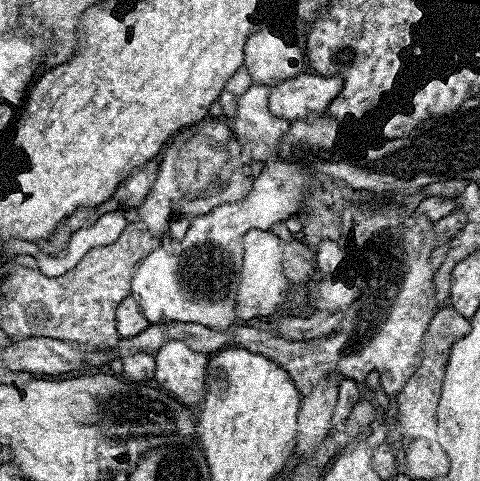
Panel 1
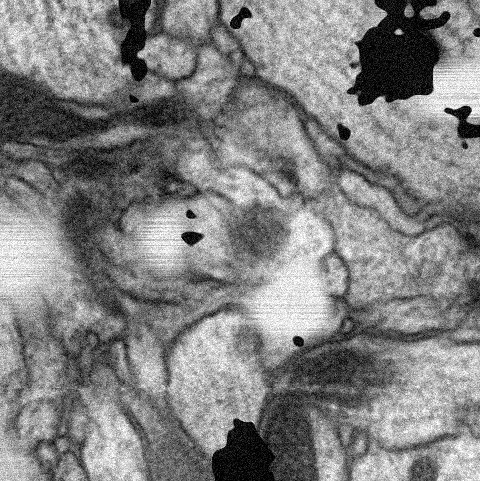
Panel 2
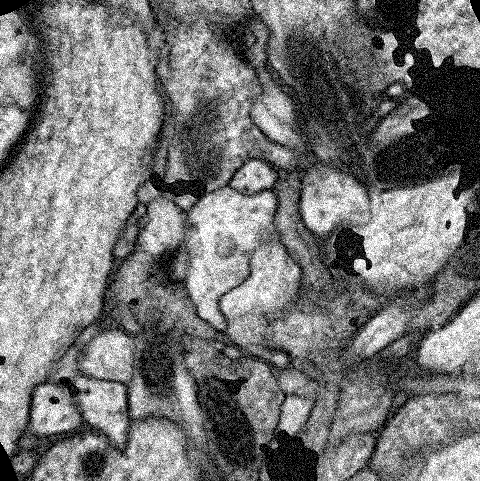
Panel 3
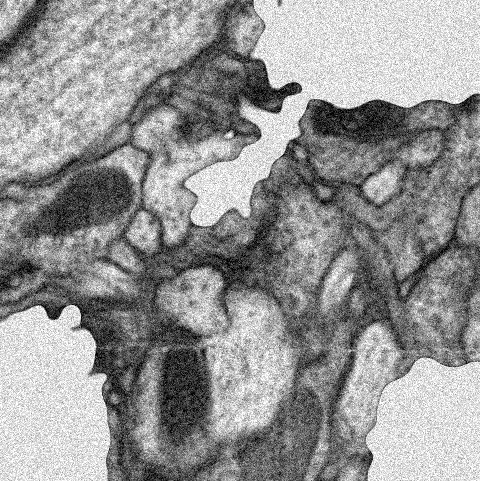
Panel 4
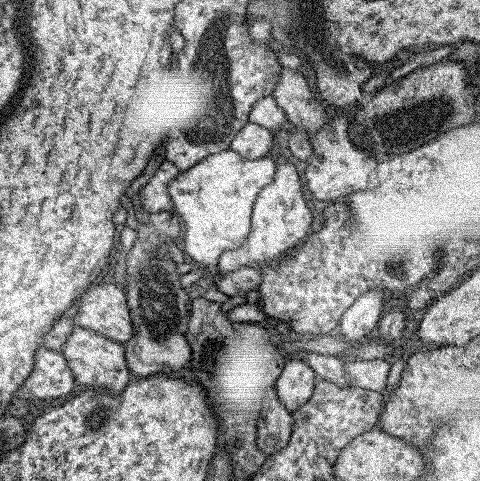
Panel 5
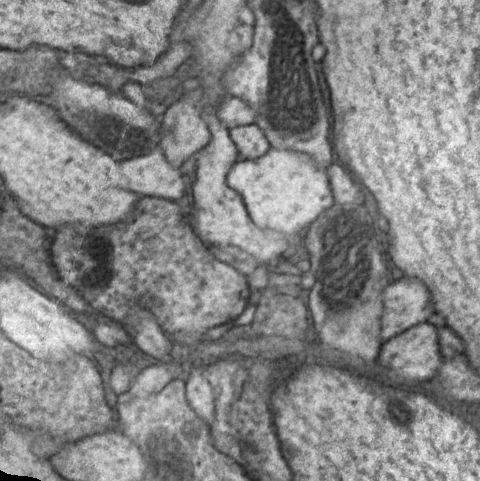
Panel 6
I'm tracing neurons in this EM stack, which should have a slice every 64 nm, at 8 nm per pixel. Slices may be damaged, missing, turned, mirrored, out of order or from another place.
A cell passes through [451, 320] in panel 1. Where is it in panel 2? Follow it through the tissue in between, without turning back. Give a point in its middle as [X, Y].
[45, 360]

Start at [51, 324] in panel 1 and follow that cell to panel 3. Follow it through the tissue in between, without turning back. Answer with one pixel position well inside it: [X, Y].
[213, 88]

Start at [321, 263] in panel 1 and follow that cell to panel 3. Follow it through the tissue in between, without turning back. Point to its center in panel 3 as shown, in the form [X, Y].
[292, 383]

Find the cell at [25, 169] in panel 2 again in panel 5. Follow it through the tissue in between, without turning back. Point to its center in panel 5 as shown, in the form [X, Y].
[274, 419]

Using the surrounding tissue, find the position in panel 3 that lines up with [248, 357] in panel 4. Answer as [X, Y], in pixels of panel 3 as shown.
[405, 229]

